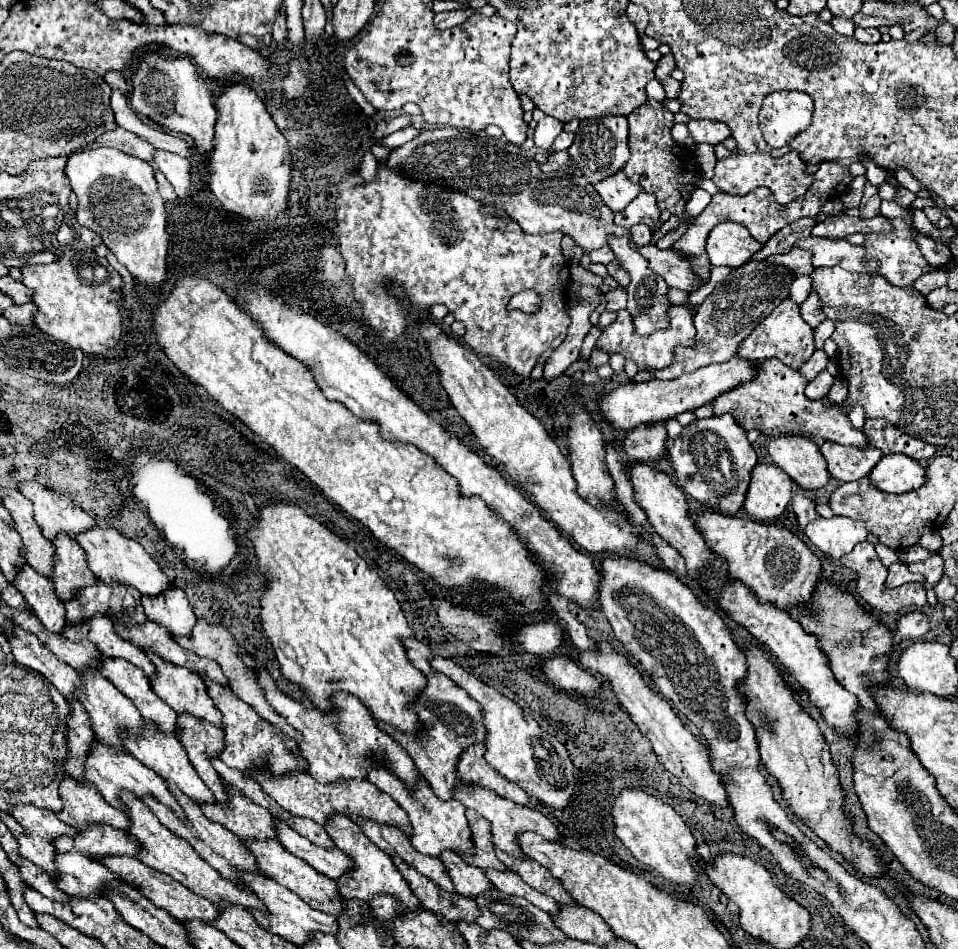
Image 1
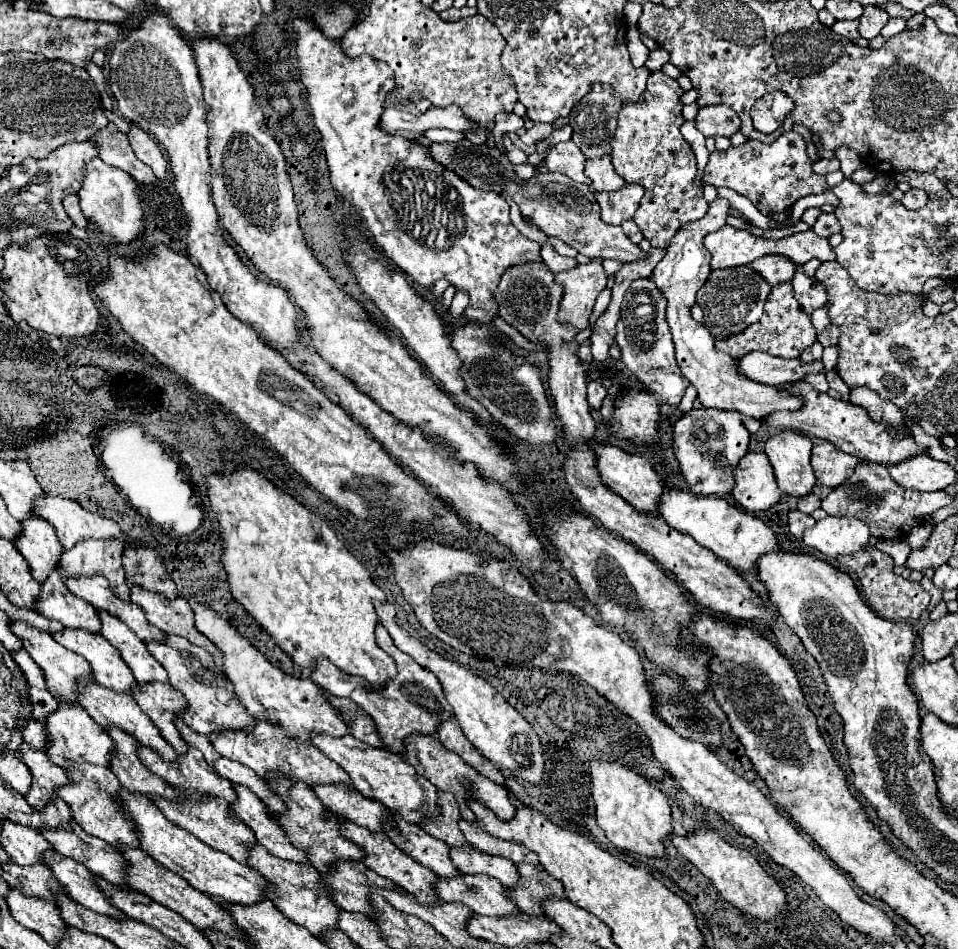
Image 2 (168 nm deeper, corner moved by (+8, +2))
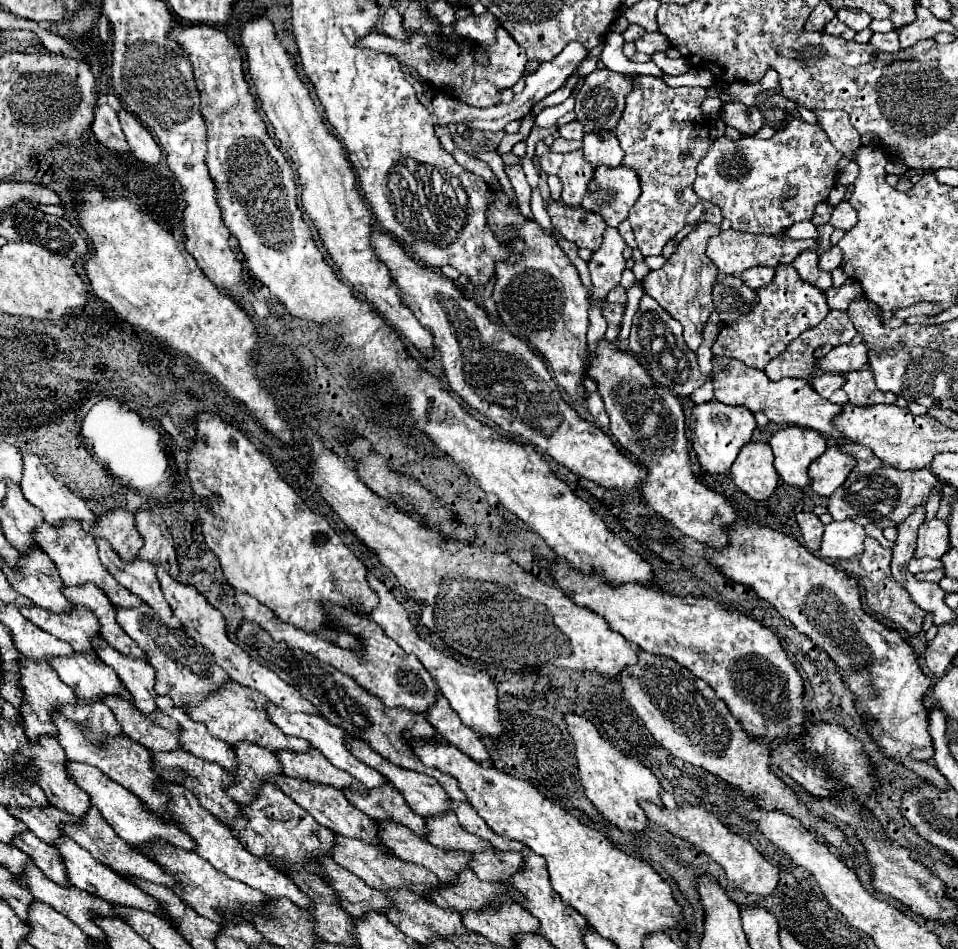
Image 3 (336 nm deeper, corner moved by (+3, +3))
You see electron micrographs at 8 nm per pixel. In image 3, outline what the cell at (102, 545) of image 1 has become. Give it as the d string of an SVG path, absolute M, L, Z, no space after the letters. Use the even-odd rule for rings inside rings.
M22 453L22 455L24 455L24 473L22 473L20 489L22 489L24 497L34 507L38 507L42 511L46 523L58 527L58 525L62 525L68 519L72 519L72 521L86 521L86 523L96 523L98 521L98 515L86 505L86 501L82 497L74 495L62 481L54 479L34 453Z

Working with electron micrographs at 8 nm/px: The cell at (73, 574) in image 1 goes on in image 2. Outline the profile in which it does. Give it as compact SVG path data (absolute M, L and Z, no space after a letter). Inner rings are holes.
M35 514L21 520L21 534L15 538L15 546L27 560L31 576L37 582L43 582L55 570L55 564L63 554L53 526Z

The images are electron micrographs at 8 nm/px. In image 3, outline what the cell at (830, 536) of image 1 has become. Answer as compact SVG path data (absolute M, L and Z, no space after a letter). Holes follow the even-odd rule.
M832 521L824 527L820 555L826 559L856 557L864 551L864 527L854 521Z

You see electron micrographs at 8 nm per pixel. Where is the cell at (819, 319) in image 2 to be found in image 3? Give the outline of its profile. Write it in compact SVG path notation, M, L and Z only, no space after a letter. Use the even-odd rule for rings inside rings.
M848 279L842 287L832 287L826 291L826 299L828 299L828 307L830 309L838 309L838 311L844 311L848 307L848 303L862 295L862 287L858 281L852 281Z

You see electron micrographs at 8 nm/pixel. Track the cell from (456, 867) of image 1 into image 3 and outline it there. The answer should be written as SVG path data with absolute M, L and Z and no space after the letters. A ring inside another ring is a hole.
M390 783L378 789L372 789L368 795L356 795L352 791L344 791L348 801L364 811L370 819L384 823L384 821L396 821L400 825L406 825L414 835L424 837L424 817L412 813L410 805L402 797L402 793L392 787Z

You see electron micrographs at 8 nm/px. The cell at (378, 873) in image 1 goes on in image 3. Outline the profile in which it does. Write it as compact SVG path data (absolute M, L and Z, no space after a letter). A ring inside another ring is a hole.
M240 743L236 747L236 755L240 759L240 767L234 773L236 785L228 789L228 795L236 797L236 801L240 801L242 805L248 805L248 801L256 797L256 789L268 783L264 777L268 775L284 777L278 757L268 749L260 749L258 745Z

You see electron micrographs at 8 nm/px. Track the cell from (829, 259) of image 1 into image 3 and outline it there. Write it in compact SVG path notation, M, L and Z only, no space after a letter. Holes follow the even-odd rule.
M824 225L824 235L820 235L818 241L806 239L806 241L794 241L790 237L768 237L768 235L754 235L754 233L744 233L744 231L720 231L716 237L712 237L708 241L708 249L706 255L710 257L710 261L724 273L724 275L738 275L748 267L756 267L756 265L764 265L764 267L778 267L778 265L790 265L802 251L814 251L818 255L826 253L832 243L830 243L830 235L832 235L834 227L832 225Z

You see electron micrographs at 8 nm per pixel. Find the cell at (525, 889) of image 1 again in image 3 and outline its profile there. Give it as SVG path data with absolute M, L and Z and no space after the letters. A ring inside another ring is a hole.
M454 811L444 813L442 817L432 817L426 819L426 841L448 851L468 851L468 853L478 853L478 851L492 851L492 843L466 833Z

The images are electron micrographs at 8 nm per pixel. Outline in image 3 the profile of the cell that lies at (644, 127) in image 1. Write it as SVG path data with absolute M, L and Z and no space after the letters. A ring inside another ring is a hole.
M640 75L626 97L624 115L614 129L620 147L624 149L622 165L638 173L642 193L628 215L636 243L644 257L662 255L666 241L670 241L686 225L696 221L720 223L722 213L714 203L704 201L692 189L698 161L710 149L710 129L704 125L700 103L706 99L702 87L668 87L660 77Z

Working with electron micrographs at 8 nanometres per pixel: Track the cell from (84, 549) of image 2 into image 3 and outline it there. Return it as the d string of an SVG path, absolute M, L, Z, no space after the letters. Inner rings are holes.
M122 509L102 515L96 525L82 523L82 529L92 537L104 537L124 561L134 559L142 547L142 537L134 527L134 515Z

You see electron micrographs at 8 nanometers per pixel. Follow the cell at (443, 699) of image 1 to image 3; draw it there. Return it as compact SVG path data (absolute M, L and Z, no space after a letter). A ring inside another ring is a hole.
M236 591L236 599L238 599L238 605L244 611L244 617L254 621L254 623L258 623L262 629L266 629L274 637L274 641L284 641L290 649L302 649L304 653L310 653L316 659L320 659L320 661L336 667L338 671L350 675L364 691L368 691L370 695L376 695L378 699L382 699L382 703L386 707L406 707L406 709L410 709L414 713L426 713L426 709L432 707L438 701L440 689L438 689L436 681L432 681L432 675L426 673L426 669L420 665L418 657L404 653L400 649L400 645L396 645L396 641L392 641L380 629L380 625L376 625L374 621L368 621L368 619L364 621L362 617L358 617L354 613L348 613L346 609L340 609L340 607L330 607L328 609L328 615L338 625L348 627L358 637L364 637L364 641L366 641L364 653L362 655L354 655L354 653L346 651L346 649L340 649L340 647L328 643L320 635L316 637L316 633L306 633L306 631L300 631L300 629L280 621L272 613L272 609L262 605L258 599L254 599L250 595L244 595L242 591Z

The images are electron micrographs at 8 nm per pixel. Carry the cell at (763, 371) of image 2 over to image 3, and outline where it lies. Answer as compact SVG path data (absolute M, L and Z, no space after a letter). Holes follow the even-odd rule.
M838 345L834 347L824 359L816 359L816 371L826 373L840 373L846 375L850 371L860 371L868 361L868 347L866 345Z

